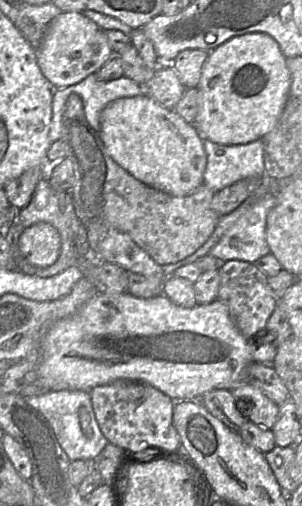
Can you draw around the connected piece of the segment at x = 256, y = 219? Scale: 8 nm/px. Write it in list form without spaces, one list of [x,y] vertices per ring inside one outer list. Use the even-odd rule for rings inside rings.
[[[267,193],[253,202],[208,255],[222,263],[237,260],[253,264],[259,258],[270,254],[266,241],[266,219],[275,206],[275,201],[276,194]]]

